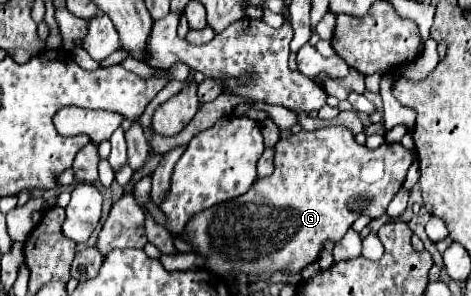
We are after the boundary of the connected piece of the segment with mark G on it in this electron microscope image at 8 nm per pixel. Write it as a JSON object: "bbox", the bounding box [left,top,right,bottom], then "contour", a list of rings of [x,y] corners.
{"bbox":[184,126,414,277],"contour":[[[342,126],[290,135],[288,139],[280,139],[276,143],[274,173],[258,179],[248,193],[196,213],[194,227],[192,221],[184,227],[184,241],[196,247],[196,251],[204,257],[204,267],[220,277],[236,277],[240,273],[258,277],[276,271],[296,275],[318,259],[324,241],[340,241],[360,215],[368,215],[372,219],[384,215],[388,203],[402,187],[406,171],[412,163],[414,149],[406,149],[402,143],[384,141],[378,149],[371,150],[358,144],[353,134]]]}

